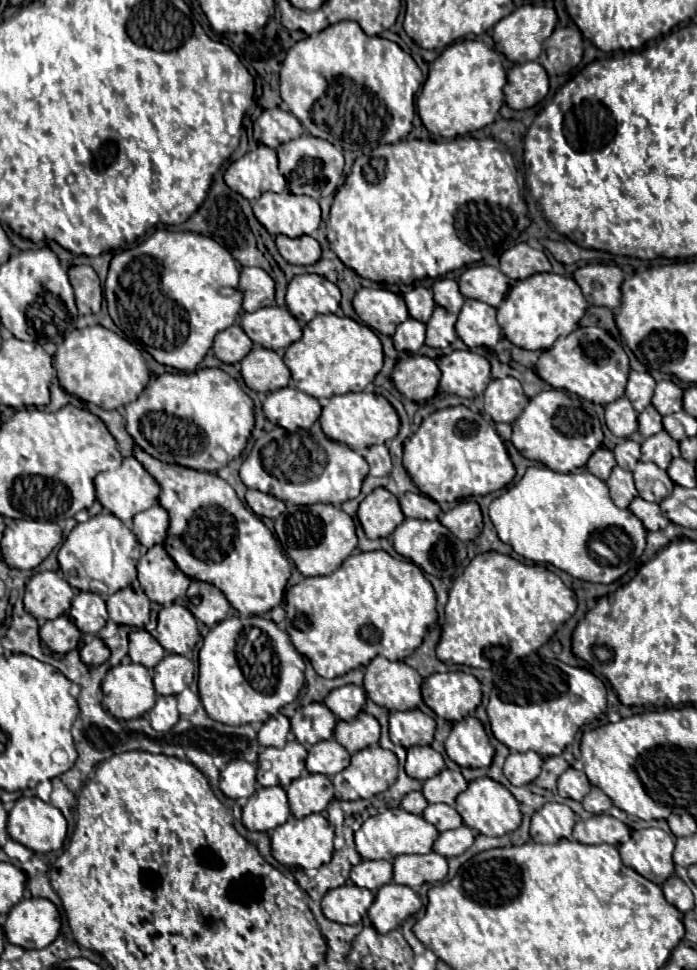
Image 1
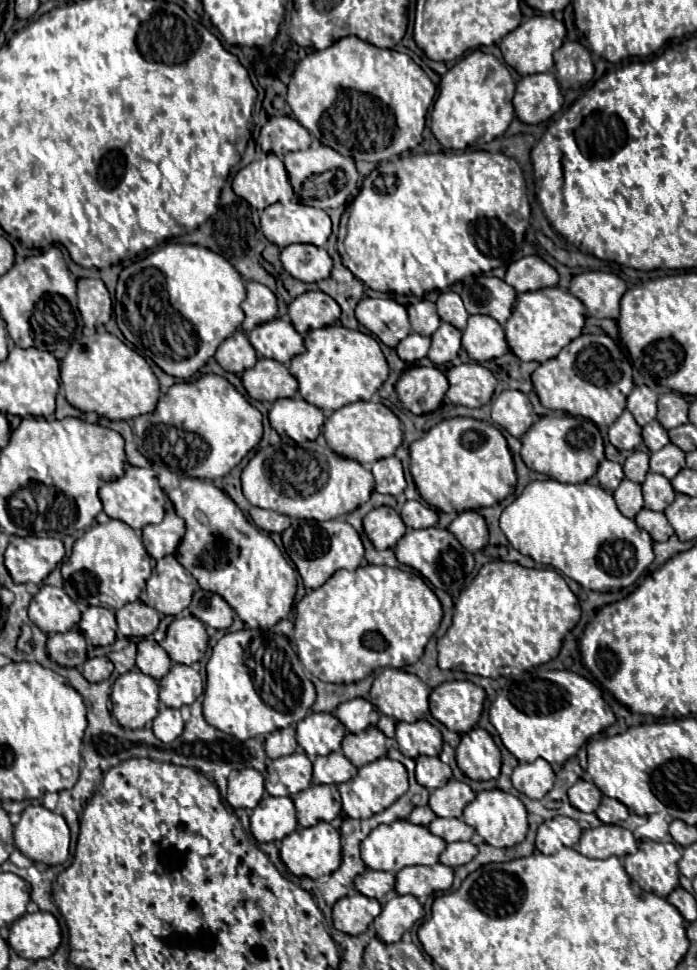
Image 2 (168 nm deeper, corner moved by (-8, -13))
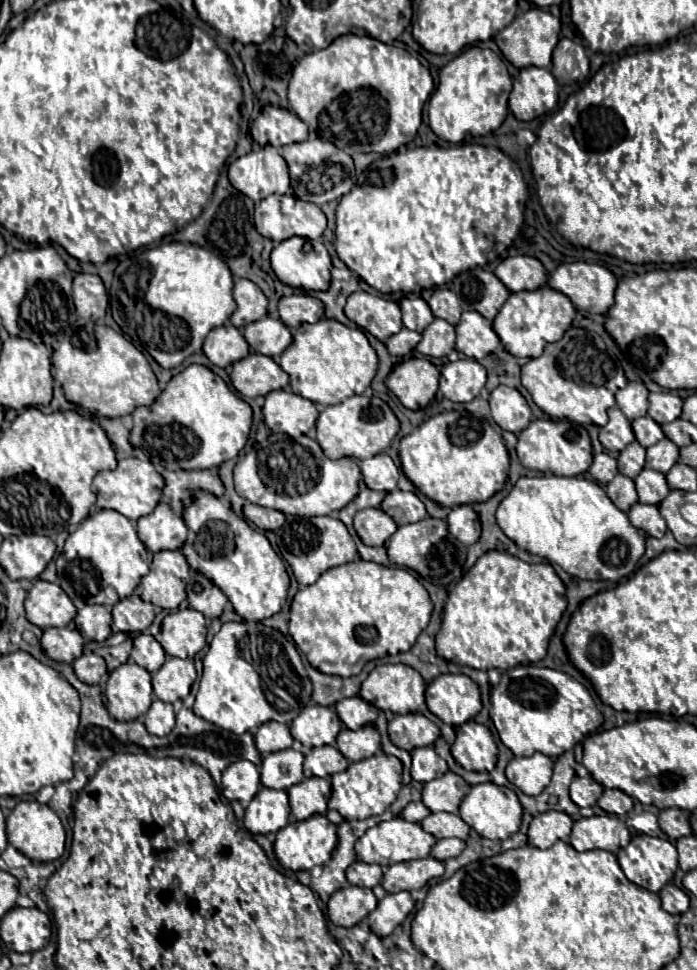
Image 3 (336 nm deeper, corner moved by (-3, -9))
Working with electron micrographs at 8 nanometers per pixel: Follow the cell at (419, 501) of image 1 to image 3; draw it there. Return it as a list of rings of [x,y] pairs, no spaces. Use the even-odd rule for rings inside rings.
[[[393,491],[385,497],[381,503],[381,509],[397,521],[397,525],[407,525],[407,523],[417,523],[427,517],[425,505],[415,493],[405,493],[405,491]]]

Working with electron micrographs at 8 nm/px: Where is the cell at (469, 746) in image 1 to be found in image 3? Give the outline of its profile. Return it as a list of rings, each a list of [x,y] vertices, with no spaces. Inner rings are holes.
[[[475,721],[457,727],[457,739],[451,745],[451,753],[467,771],[493,771],[497,763],[497,745],[491,731]]]

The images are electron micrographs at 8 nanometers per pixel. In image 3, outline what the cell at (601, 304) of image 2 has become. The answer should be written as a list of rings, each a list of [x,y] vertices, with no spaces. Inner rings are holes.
[[[561,263],[549,275],[549,287],[565,293],[577,309],[605,315],[613,305],[617,277],[595,263]]]

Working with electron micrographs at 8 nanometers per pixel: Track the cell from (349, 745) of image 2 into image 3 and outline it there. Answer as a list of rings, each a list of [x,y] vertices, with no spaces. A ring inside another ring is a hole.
[[[365,725],[357,731],[343,729],[337,735],[337,749],[345,755],[347,761],[367,759],[367,757],[375,755],[375,751],[381,749],[379,731],[375,729],[375,725]]]

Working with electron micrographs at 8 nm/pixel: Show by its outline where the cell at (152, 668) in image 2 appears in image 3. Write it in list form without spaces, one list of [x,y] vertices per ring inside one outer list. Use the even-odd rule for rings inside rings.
[[[141,633],[133,637],[133,649],[131,649],[131,659],[145,667],[149,673],[155,673],[167,659],[163,647],[153,639],[149,633]]]

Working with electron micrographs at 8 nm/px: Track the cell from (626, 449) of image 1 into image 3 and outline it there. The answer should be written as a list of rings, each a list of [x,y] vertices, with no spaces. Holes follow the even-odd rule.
[[[633,441],[621,451],[617,461],[619,461],[619,473],[635,479],[645,465],[645,449],[637,441]]]

